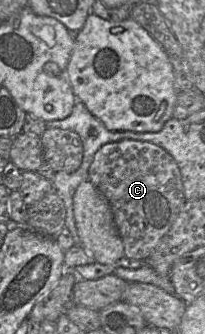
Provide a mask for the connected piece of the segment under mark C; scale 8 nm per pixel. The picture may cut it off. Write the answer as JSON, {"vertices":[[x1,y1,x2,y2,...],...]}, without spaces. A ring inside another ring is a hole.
{"vertices":[[123,139,104,144,94,155,88,180,107,200,129,259,145,260,151,255,186,201,177,163,152,142]]}

